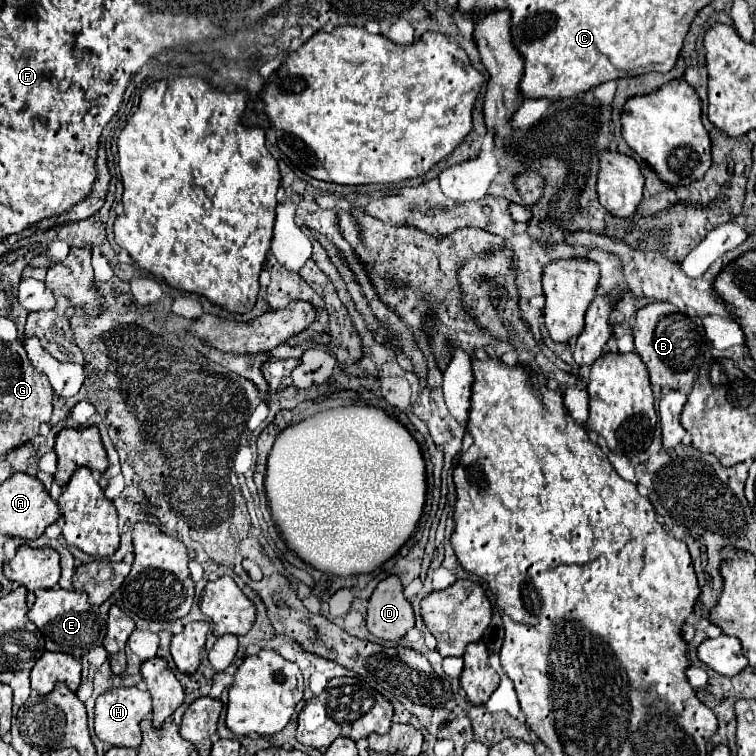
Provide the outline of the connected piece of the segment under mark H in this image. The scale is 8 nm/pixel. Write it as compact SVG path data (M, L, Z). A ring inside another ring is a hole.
M137 687L109 689L95 701L95 733L97 737L113 747L139 747L141 729L139 723L151 713L151 695Z

